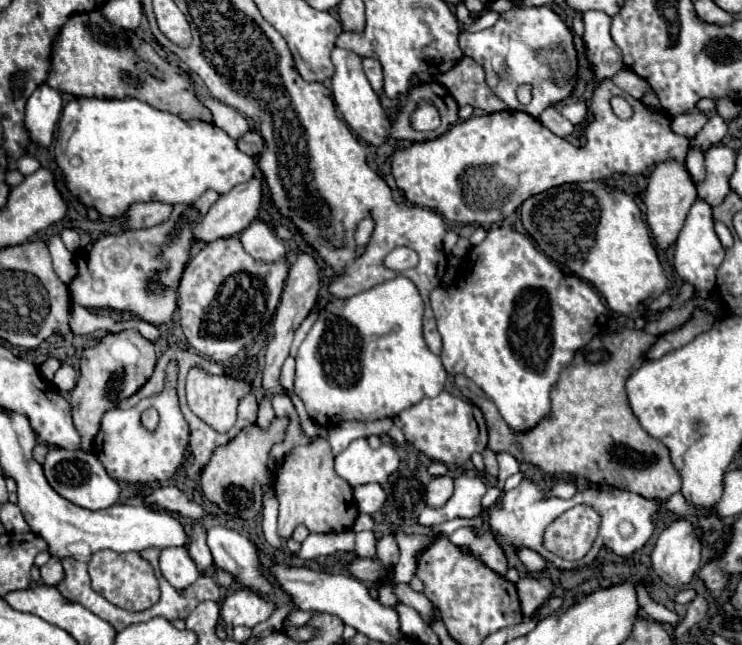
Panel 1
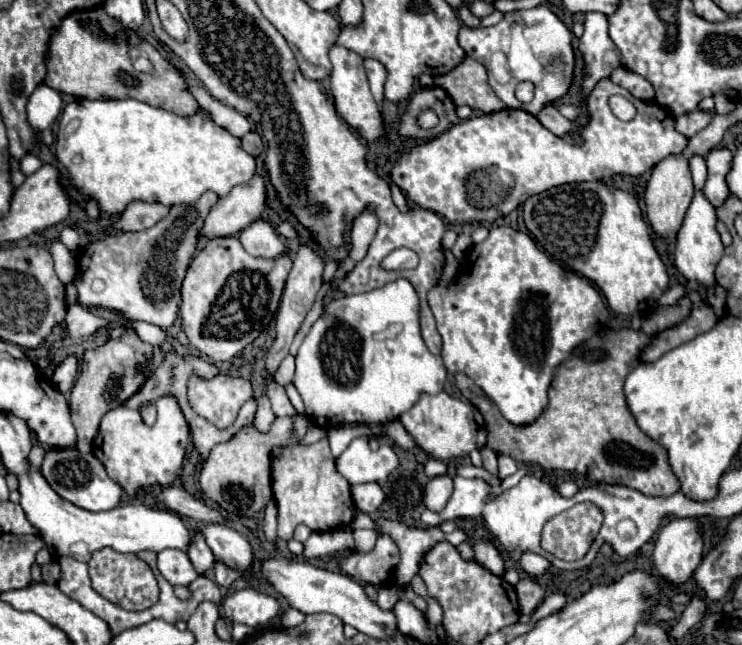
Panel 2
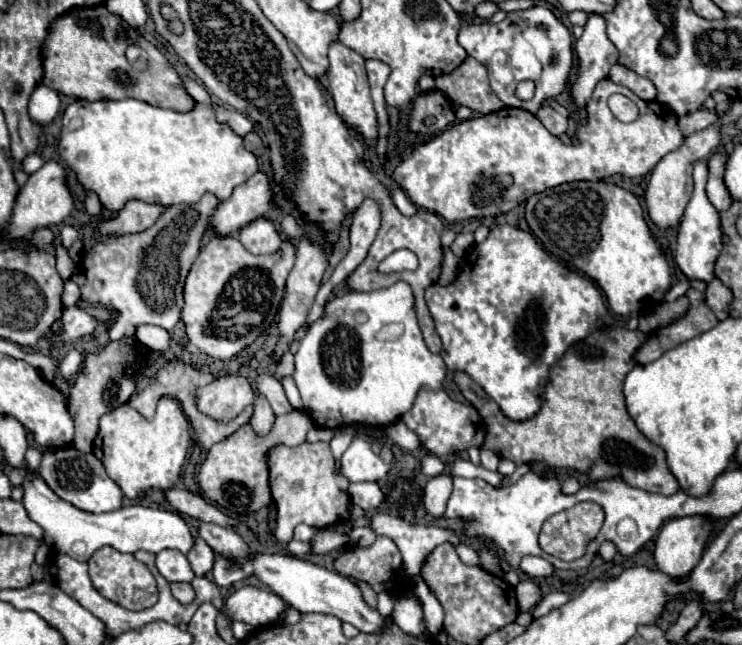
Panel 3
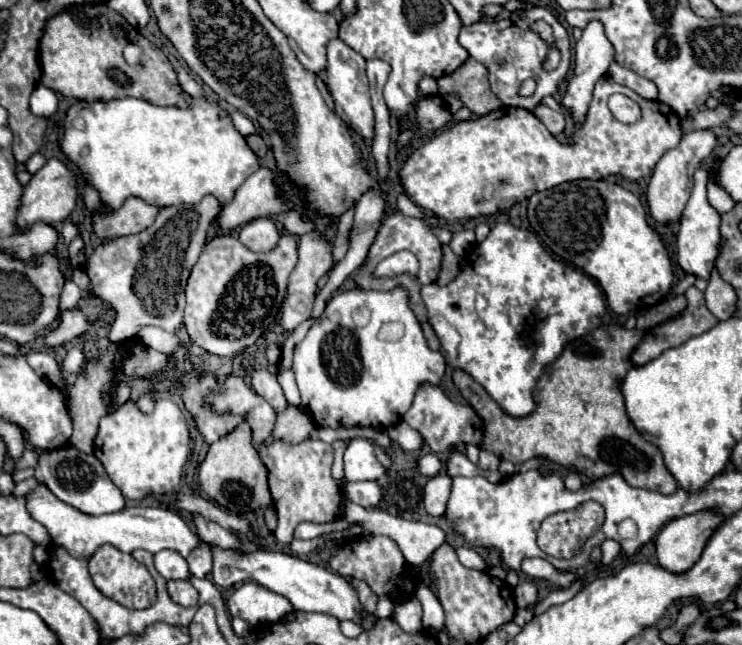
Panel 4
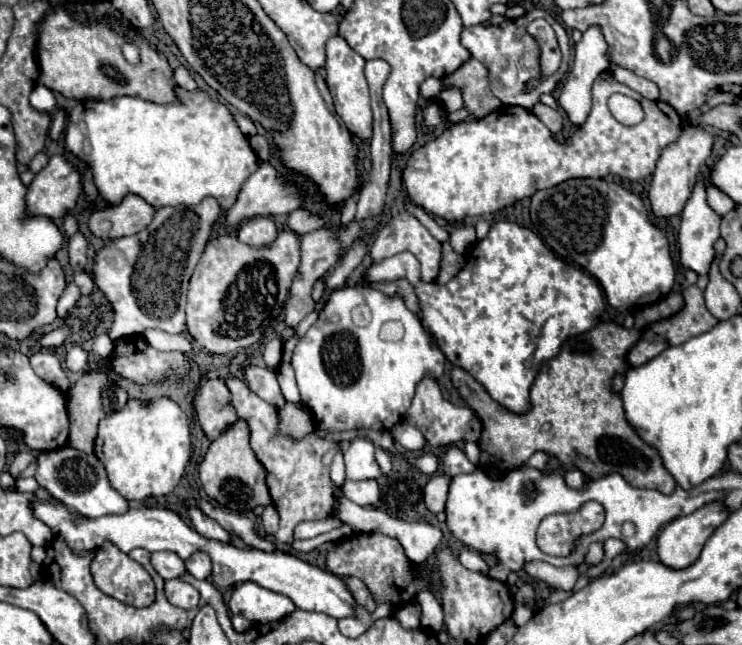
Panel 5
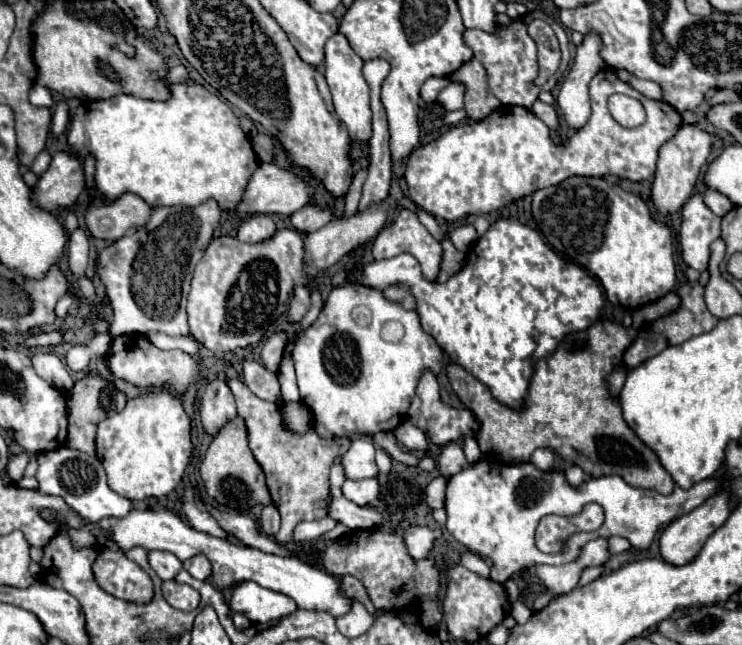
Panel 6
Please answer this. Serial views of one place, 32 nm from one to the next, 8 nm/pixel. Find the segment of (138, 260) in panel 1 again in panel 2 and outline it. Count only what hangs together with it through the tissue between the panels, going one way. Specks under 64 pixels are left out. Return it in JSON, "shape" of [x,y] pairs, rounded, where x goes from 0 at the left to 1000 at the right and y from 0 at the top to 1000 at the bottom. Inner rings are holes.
{"shape":[[[278,298],[270,304],[264,316],[237,316],[232,319],[229,332],[208,347],[199,357],[189,360],[162,360],[148,363],[140,372],[119,378],[113,388],[108,388],[102,406],[105,406],[105,471],[113,474],[129,474],[129,478],[148,478],[162,487],[167,487],[170,496],[194,496],[218,509],[226,509],[235,502],[237,487],[243,481],[243,443],[248,434],[248,425],[256,412],[256,403],[261,400],[261,388],[267,378],[267,357],[275,347],[278,332],[291,316],[294,304],[288,298]]]}

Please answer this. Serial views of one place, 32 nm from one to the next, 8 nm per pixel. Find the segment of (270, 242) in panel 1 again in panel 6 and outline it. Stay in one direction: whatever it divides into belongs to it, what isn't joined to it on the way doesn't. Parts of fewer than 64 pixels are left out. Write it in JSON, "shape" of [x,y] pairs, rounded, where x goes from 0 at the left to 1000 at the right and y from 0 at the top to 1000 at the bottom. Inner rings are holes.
{"shape":[[[348,332],[348,335],[332,338],[321,350],[321,372],[334,375],[334,378],[348,378],[350,372],[364,372],[369,360],[372,360],[369,341],[358,332]]]}

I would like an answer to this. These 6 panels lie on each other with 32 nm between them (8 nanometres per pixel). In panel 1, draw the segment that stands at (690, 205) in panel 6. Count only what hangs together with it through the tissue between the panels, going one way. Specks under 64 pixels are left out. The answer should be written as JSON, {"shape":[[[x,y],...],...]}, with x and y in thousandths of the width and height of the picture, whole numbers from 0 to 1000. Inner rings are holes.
{"shape":[[[930,217],[930,229],[927,229],[927,242],[925,242],[925,260],[933,273],[933,279],[943,282],[949,276],[949,239],[943,229],[938,229]],[[938,310],[930,322],[930,332],[925,338],[925,347],[914,366],[911,391],[908,391],[908,416],[919,437],[927,437],[935,443],[939,454],[958,454],[965,445],[965,422],[976,403],[976,384],[962,360],[962,341],[960,326],[951,313]]]}

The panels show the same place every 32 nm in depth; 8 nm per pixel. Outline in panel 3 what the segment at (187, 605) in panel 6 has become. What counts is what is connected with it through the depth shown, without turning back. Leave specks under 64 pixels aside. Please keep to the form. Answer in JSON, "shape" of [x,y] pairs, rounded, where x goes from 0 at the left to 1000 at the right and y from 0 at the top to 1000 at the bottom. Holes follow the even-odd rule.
{"shape":[[[229,905],[229,909],[232,909],[232,921],[240,933],[256,936],[261,930],[261,915],[256,905]]]}

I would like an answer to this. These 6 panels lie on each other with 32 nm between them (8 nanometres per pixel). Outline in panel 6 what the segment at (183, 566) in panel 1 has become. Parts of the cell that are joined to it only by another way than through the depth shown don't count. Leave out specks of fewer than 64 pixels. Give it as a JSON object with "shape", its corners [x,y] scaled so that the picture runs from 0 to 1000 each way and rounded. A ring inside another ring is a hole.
{"shape":[[[202,856],[202,878],[218,899],[232,899],[245,884],[245,871],[232,856]]]}

